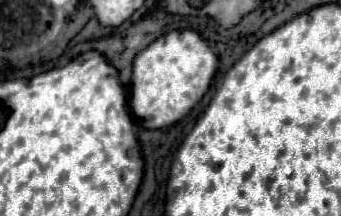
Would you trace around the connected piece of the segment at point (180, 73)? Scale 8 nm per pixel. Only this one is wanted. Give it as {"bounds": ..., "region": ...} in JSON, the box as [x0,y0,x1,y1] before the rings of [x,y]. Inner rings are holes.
{"bounds":[131,30,219,128],"region":[[[171,30],[151,42],[133,62],[131,112],[145,128],[167,128],[179,122],[205,96],[219,58],[211,44],[195,30]]]}

